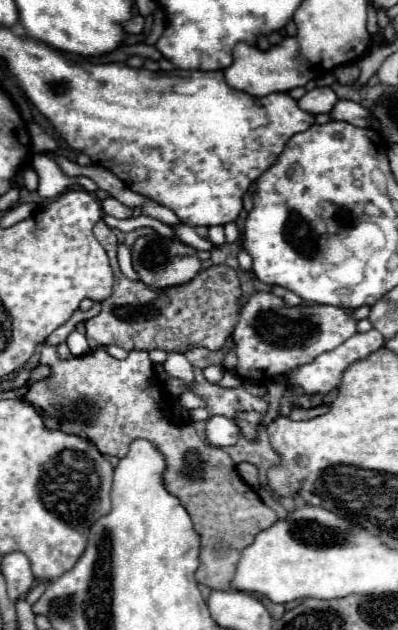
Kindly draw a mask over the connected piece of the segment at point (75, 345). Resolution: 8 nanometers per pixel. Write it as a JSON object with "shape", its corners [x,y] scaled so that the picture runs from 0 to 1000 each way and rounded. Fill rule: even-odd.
{"shape":[[[178,525],[173,529],[173,535],[168,535],[168,551],[173,551],[173,557],[183,560],[183,563],[219,563],[229,554],[224,554],[224,548],[219,548],[219,538],[214,538],[214,532],[209,529],[193,529],[193,525]]]}

